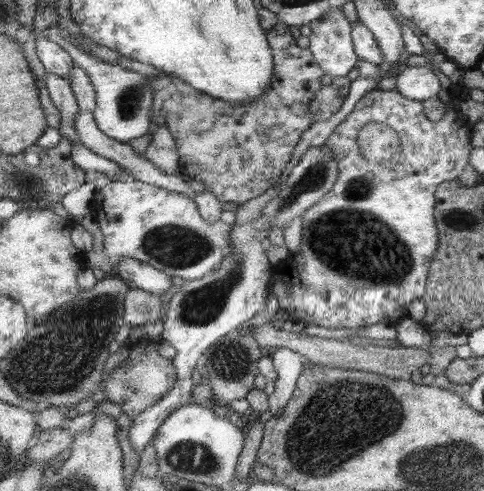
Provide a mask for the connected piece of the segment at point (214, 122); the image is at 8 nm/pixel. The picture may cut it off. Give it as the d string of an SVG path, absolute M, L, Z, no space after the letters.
M281 21L278 24L275 24L274 28L267 31L267 39L275 57L275 72L272 77L271 88L269 88L269 90L267 90L267 92L259 98L255 98L254 102L233 104L232 102L226 102L225 100L220 100L219 98L212 98L210 94L204 94L202 90L196 90L195 88L188 86L188 83L184 82L184 79L178 78L176 75L162 73L158 76L147 76L149 86L151 86L151 90L153 90L151 92L153 96L151 104L151 122L157 126L165 124L165 126L170 129L171 135L175 138L178 146L179 164L184 166L184 170L186 170L186 174L190 177L190 180L196 180L203 183L206 187L205 190L212 193L212 195L214 195L214 197L216 197L216 199L222 204L226 202L234 202L238 206L242 206L244 203L247 203L249 200L264 194L266 190L274 186L280 179L282 173L285 171L288 162L290 162L292 152L294 152L294 148L296 148L296 145L298 145L302 140L303 133L306 133L307 130L311 128L311 124L313 124L313 120L309 115L310 103L316 92L323 87L322 76L325 75L325 72L319 66L319 63L315 61L315 55L312 54L310 49L300 50L300 48L296 46L294 38L292 38L292 36L290 36L290 32L288 32L288 26Z

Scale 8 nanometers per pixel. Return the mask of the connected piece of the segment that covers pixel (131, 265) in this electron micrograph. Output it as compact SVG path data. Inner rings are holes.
M125 258L118 267L122 278L130 282L134 288L150 294L164 294L174 285L168 273L134 258Z

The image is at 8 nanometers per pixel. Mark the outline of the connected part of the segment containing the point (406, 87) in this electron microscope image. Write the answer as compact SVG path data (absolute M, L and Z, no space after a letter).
M411 64L397 72L395 89L410 101L424 101L438 95L440 82L431 68L416 68Z

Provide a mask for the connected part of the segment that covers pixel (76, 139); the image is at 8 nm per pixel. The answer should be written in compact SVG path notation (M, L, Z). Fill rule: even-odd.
M49 72L47 83L51 97L63 114L62 132L64 137L68 137L73 142L74 146L78 143L82 143L79 132L75 127L77 114L82 111L82 108L74 92L71 80L59 74Z

